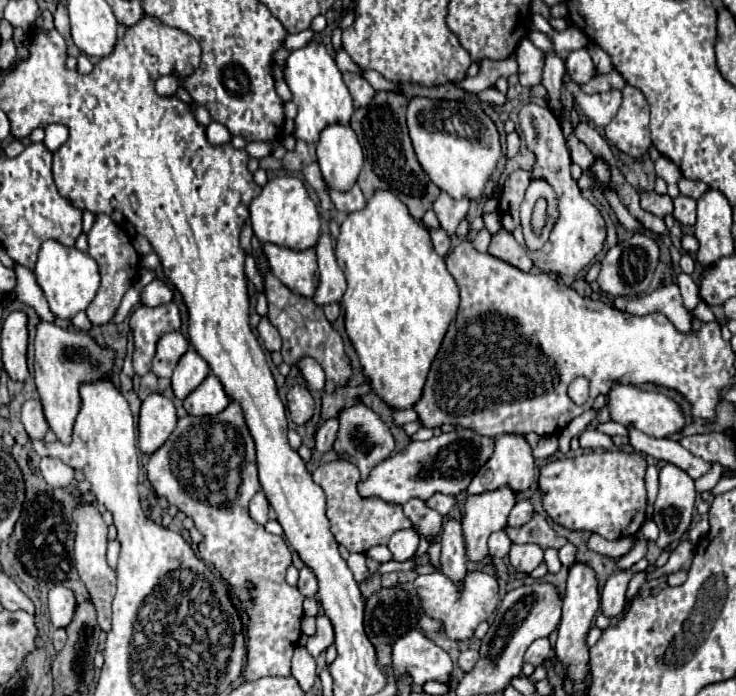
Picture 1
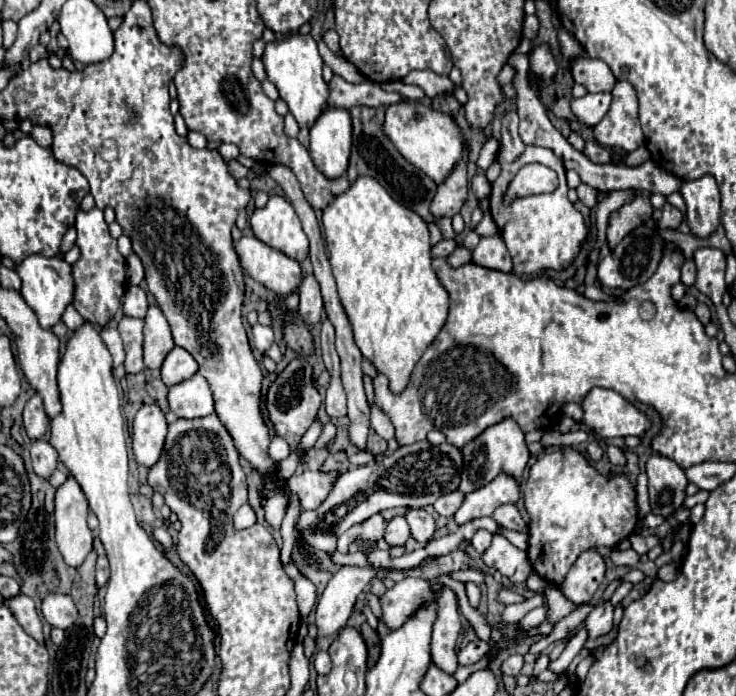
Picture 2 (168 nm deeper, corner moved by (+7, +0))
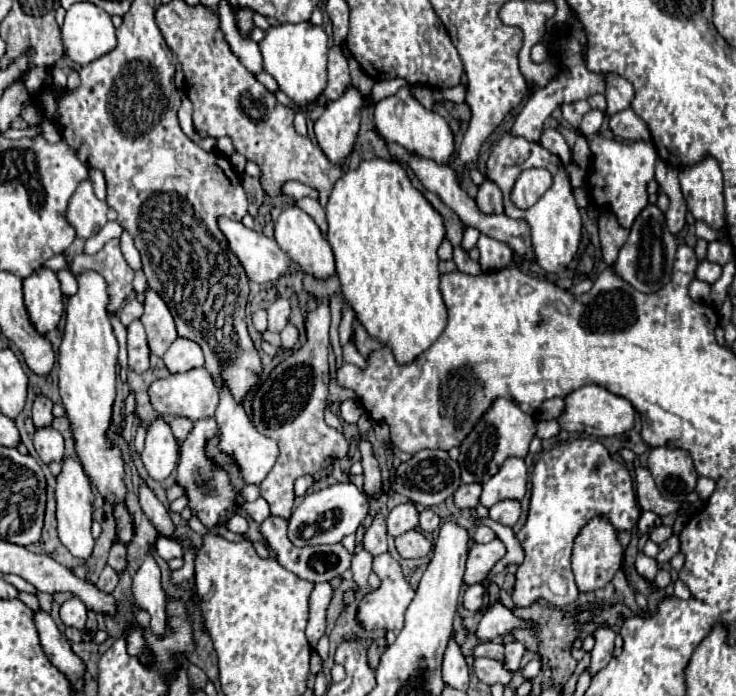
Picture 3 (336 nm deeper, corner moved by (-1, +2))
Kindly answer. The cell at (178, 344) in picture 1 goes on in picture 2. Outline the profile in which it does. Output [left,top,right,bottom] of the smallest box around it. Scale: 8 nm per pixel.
[143,305,175,369]

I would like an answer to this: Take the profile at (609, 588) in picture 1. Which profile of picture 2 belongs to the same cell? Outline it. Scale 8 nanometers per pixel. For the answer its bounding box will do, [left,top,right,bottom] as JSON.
[585,601,613,639]

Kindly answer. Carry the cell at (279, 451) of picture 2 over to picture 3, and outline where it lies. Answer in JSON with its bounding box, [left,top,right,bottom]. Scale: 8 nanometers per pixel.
[211,377,277,485]

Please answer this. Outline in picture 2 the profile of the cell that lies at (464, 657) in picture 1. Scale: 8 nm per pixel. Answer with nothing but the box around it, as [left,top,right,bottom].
[457,641,489,665]

